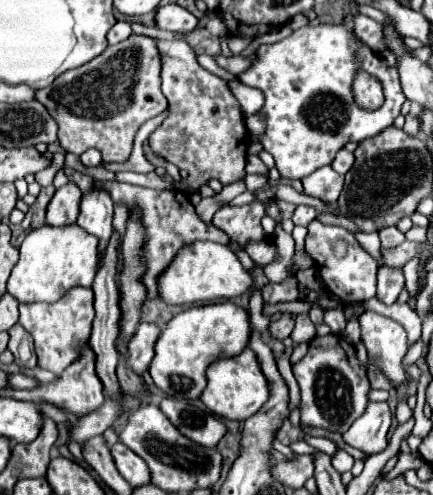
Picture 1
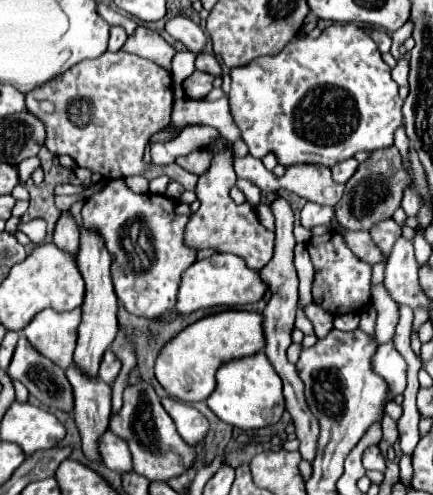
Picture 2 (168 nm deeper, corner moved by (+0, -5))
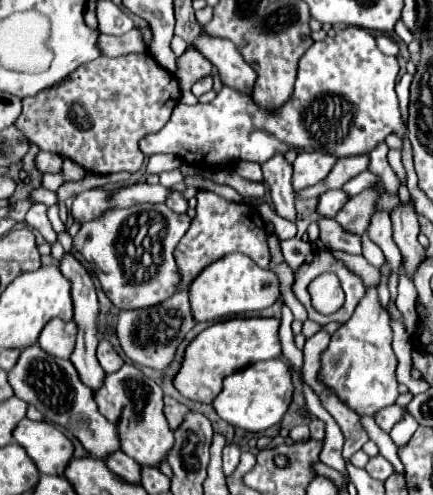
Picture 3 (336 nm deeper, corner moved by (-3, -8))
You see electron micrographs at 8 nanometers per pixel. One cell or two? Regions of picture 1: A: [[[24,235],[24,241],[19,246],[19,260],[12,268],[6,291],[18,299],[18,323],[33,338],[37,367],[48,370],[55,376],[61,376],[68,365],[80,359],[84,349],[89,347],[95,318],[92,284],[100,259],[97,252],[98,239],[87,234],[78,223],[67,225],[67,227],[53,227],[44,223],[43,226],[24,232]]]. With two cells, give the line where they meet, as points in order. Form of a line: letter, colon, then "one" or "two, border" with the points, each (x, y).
A: two, border (91, 287), (70, 287), (54, 302), (38, 300), (19, 303)

